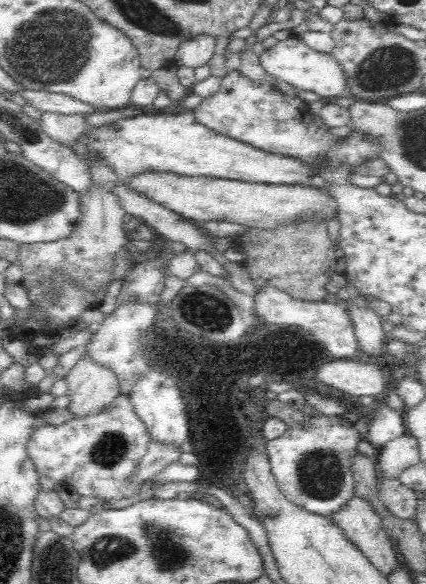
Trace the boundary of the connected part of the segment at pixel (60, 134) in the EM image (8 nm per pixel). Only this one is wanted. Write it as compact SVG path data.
M39 113L38 119L41 128L53 140L71 147L72 144L78 141L78 138L85 134L89 125L85 123L85 117L82 114L71 114L69 116L60 115L57 113Z

